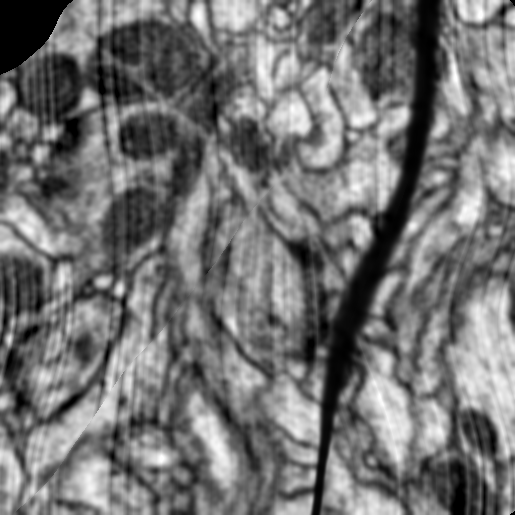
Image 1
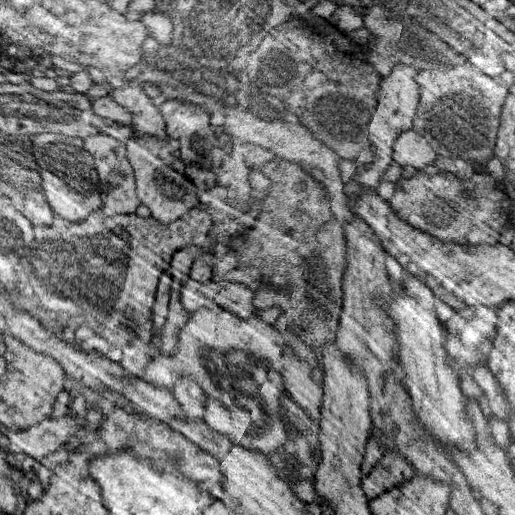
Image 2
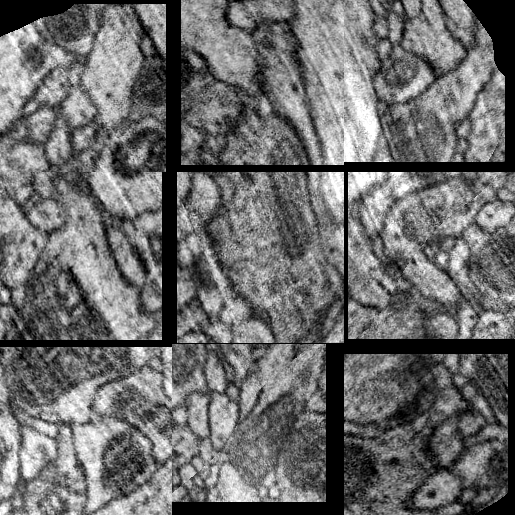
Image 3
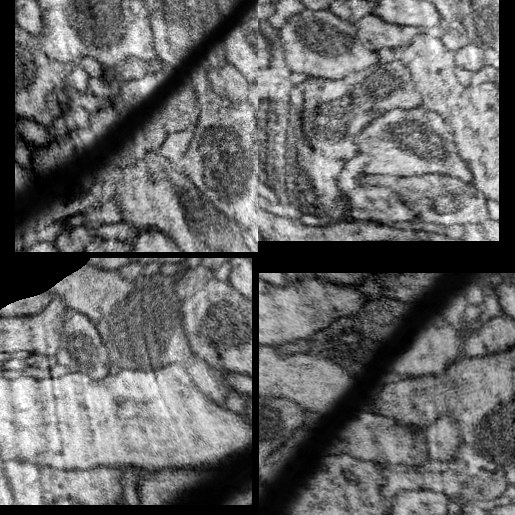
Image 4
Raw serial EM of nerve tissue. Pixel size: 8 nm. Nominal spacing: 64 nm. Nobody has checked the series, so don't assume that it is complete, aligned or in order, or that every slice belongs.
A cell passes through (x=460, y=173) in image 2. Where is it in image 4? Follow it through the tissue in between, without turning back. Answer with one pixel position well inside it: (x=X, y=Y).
(x=244, y=275)

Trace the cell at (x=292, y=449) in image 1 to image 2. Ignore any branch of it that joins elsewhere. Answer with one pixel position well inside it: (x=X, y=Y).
(x=372, y=454)

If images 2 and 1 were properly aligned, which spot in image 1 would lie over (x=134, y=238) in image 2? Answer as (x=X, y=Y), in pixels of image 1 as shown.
(x=380, y=154)

